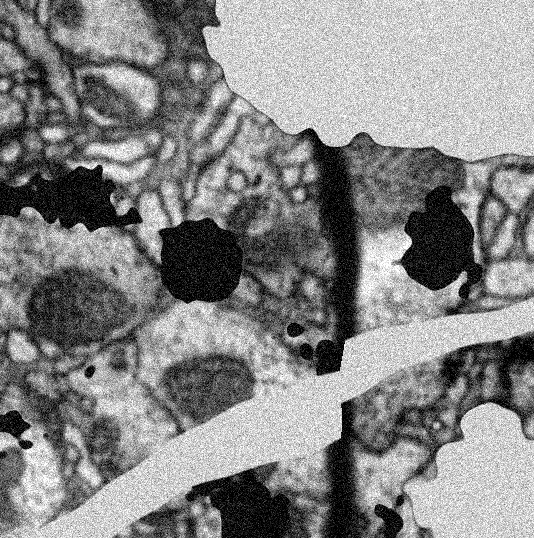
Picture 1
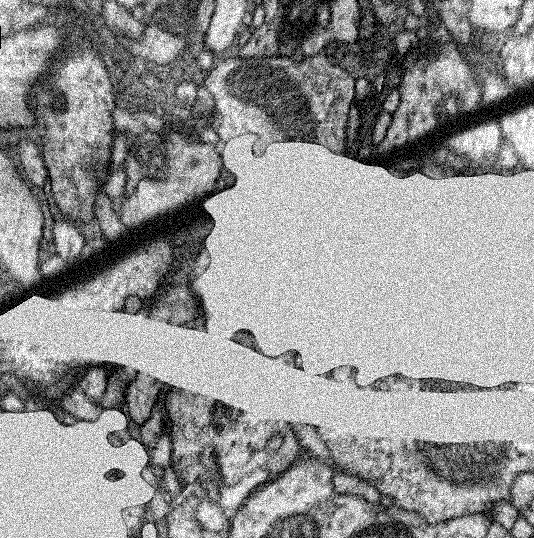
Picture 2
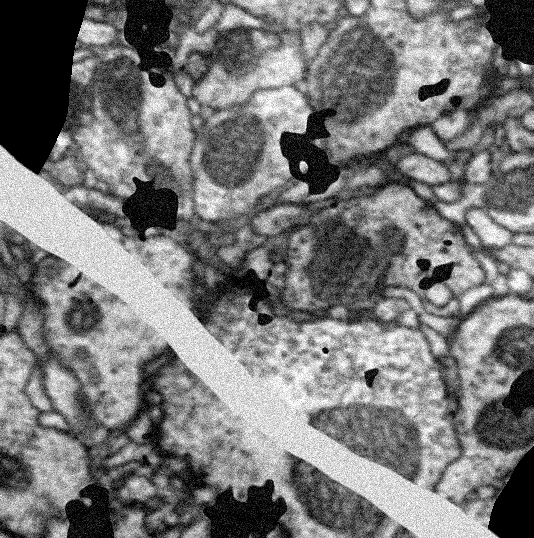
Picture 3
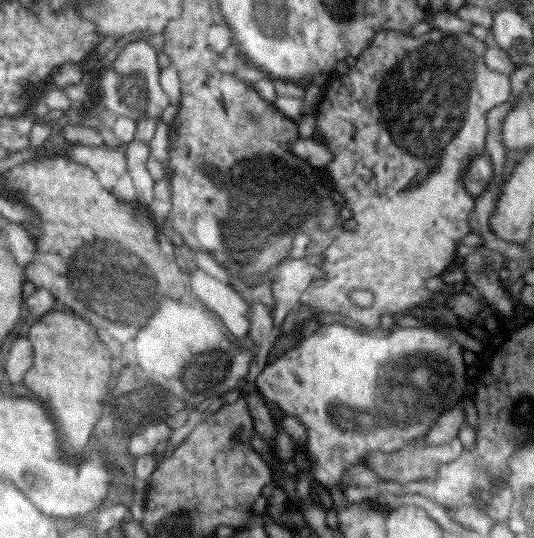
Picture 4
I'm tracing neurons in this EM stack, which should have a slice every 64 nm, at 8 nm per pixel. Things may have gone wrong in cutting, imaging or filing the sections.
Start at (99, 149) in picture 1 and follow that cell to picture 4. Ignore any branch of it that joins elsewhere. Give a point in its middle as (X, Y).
(123, 129)

